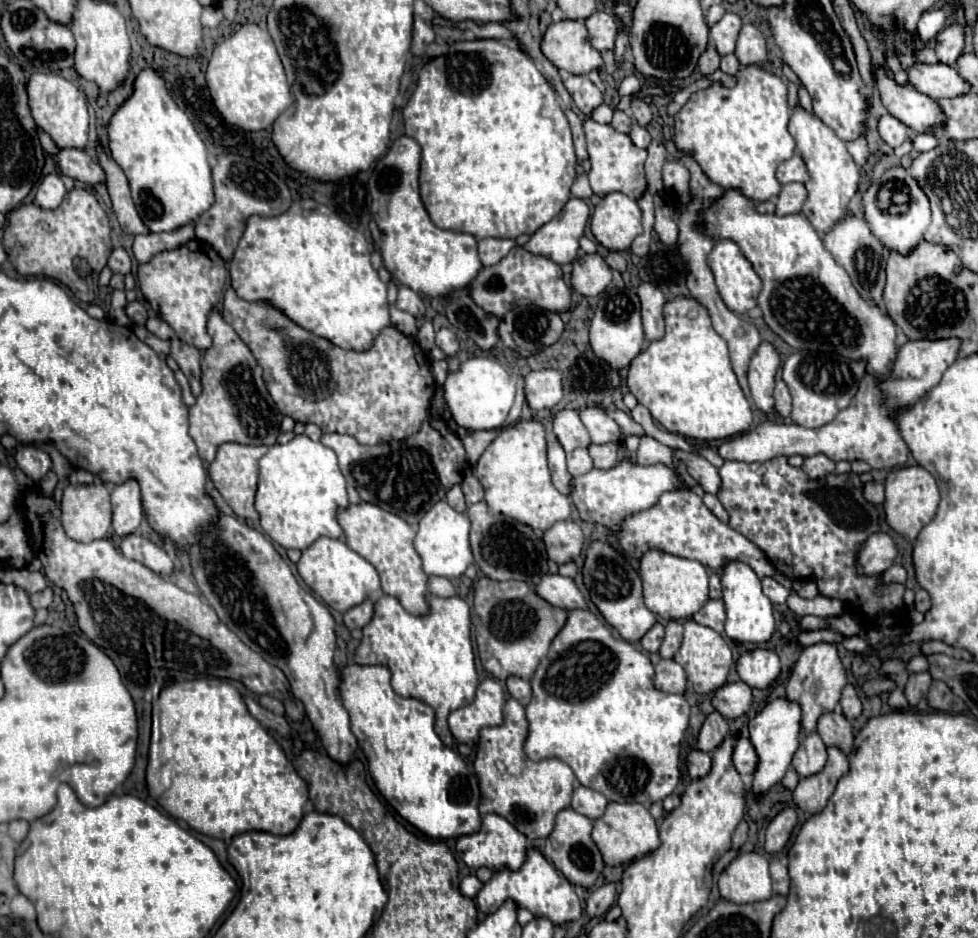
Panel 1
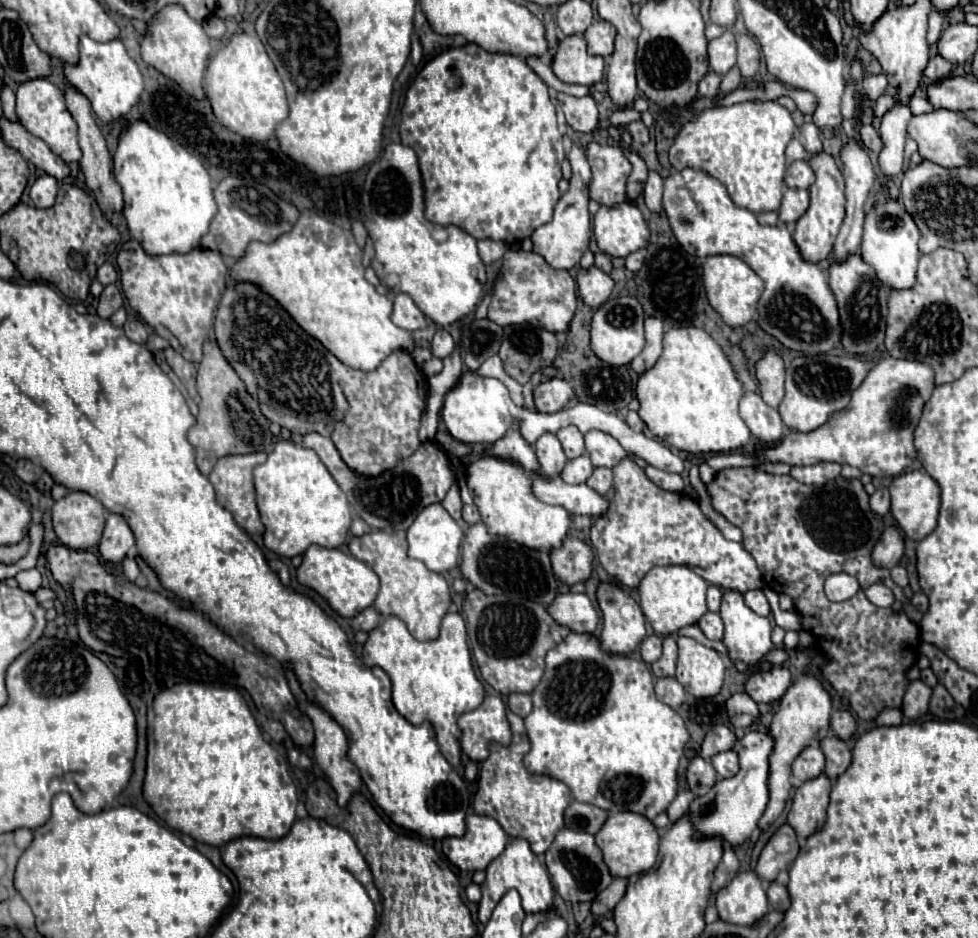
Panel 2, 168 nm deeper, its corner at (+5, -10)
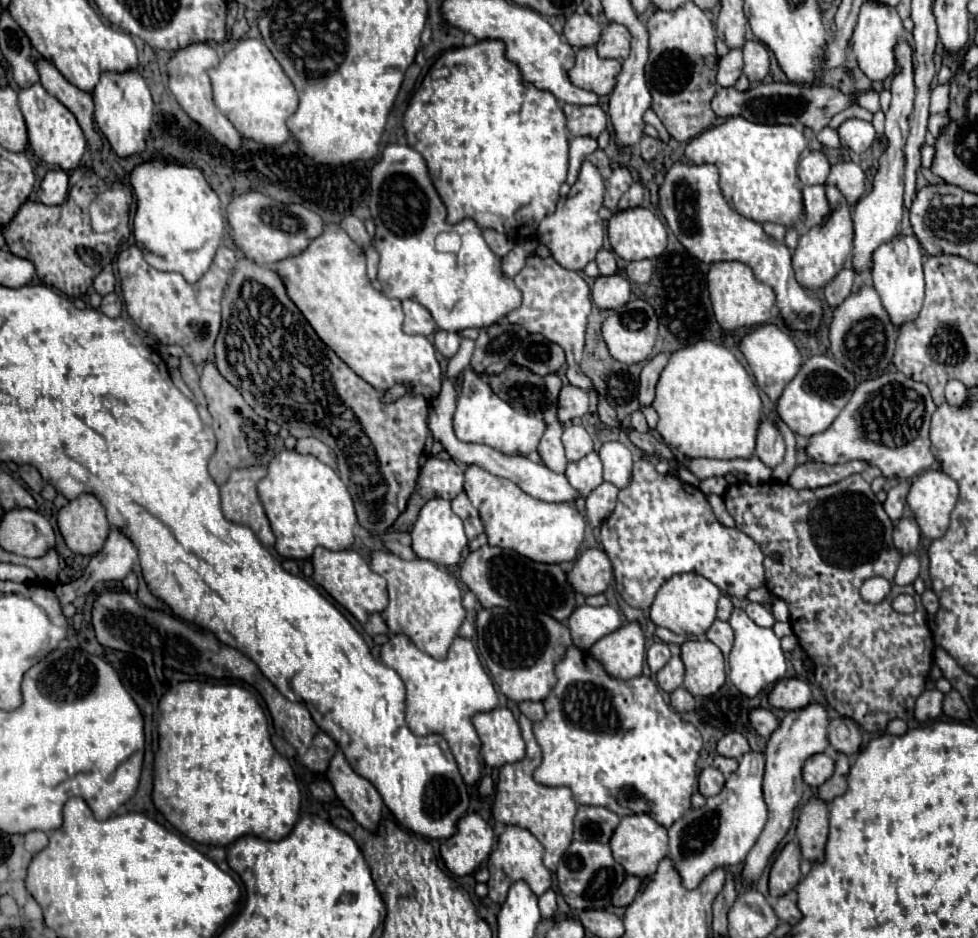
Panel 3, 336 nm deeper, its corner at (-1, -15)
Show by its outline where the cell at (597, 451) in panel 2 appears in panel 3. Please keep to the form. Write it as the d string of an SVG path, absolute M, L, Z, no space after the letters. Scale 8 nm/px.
M607 441L599 449L603 461L603 479L623 489L631 481L631 451L619 441Z

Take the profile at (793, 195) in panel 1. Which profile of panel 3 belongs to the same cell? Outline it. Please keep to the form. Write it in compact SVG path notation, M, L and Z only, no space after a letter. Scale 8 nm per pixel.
M823 185L803 187L803 207L805 207L805 219L803 219L805 229L811 229L817 223L821 223L821 219L829 213L825 187Z

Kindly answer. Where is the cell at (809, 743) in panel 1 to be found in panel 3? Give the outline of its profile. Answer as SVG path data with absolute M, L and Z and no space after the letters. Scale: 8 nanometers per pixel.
M817 753L813 757L809 757L803 765L803 781L809 787L821 787L835 769L835 761L833 757L829 757L827 753Z

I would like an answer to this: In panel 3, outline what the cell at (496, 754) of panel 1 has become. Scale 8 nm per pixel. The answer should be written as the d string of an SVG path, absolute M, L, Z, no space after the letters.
M523 714L519 716L519 727L527 745L525 759L519 763L507 763L499 769L499 781L495 787L495 799L493 799L493 819L495 823L503 825L519 825L527 831L531 831L539 843L545 847L545 857L543 863L549 871L555 873L557 861L561 859L563 851L571 843L573 835L573 817L577 811L577 805L573 801L571 789L569 787L545 787L533 781L533 771L541 763L541 749L533 737L531 731L531 721Z

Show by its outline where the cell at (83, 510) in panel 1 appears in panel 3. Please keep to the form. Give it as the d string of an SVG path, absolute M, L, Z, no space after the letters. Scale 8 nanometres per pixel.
M79 495L69 501L59 509L57 525L67 547L79 555L99 553L109 533L105 509L95 495Z

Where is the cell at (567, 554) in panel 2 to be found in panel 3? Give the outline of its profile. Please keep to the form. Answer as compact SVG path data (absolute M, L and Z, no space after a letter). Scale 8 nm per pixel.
M591 547L585 549L575 561L573 569L567 573L571 587L583 595L597 595L609 587L613 577L611 561L607 559L603 549Z

